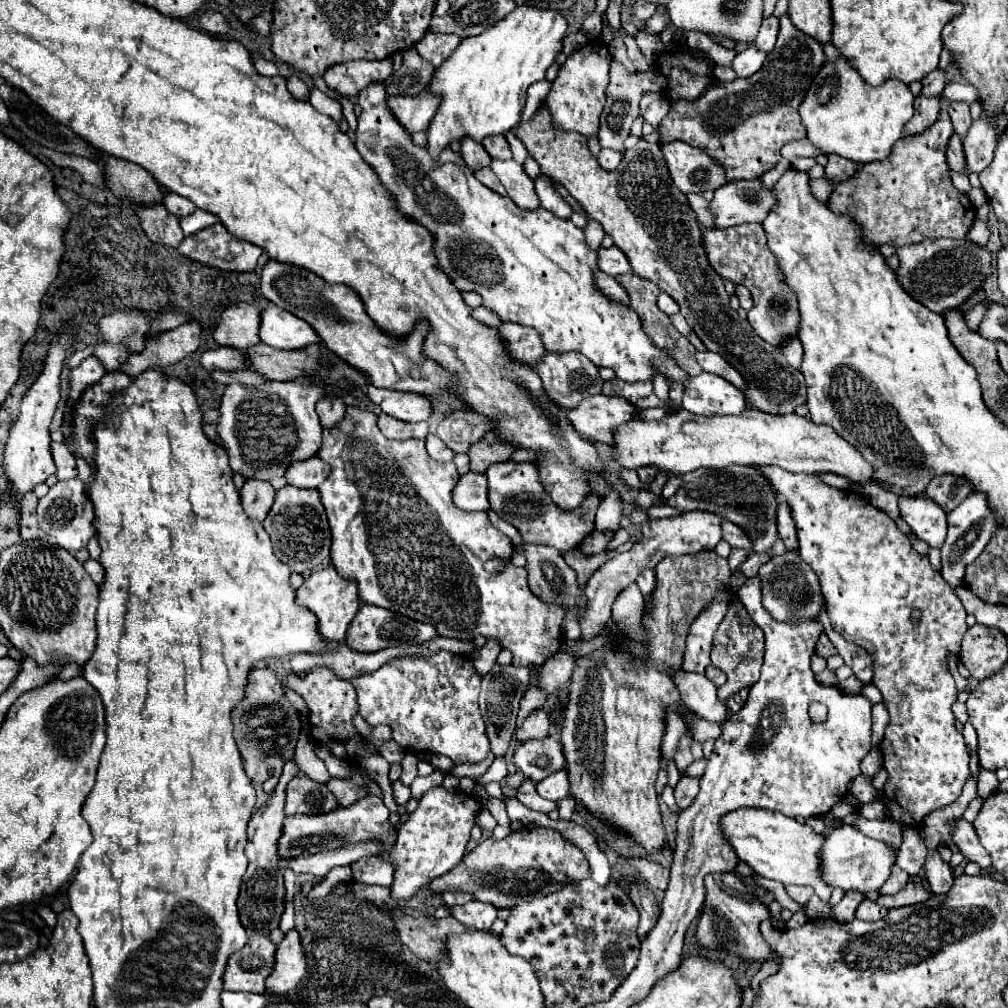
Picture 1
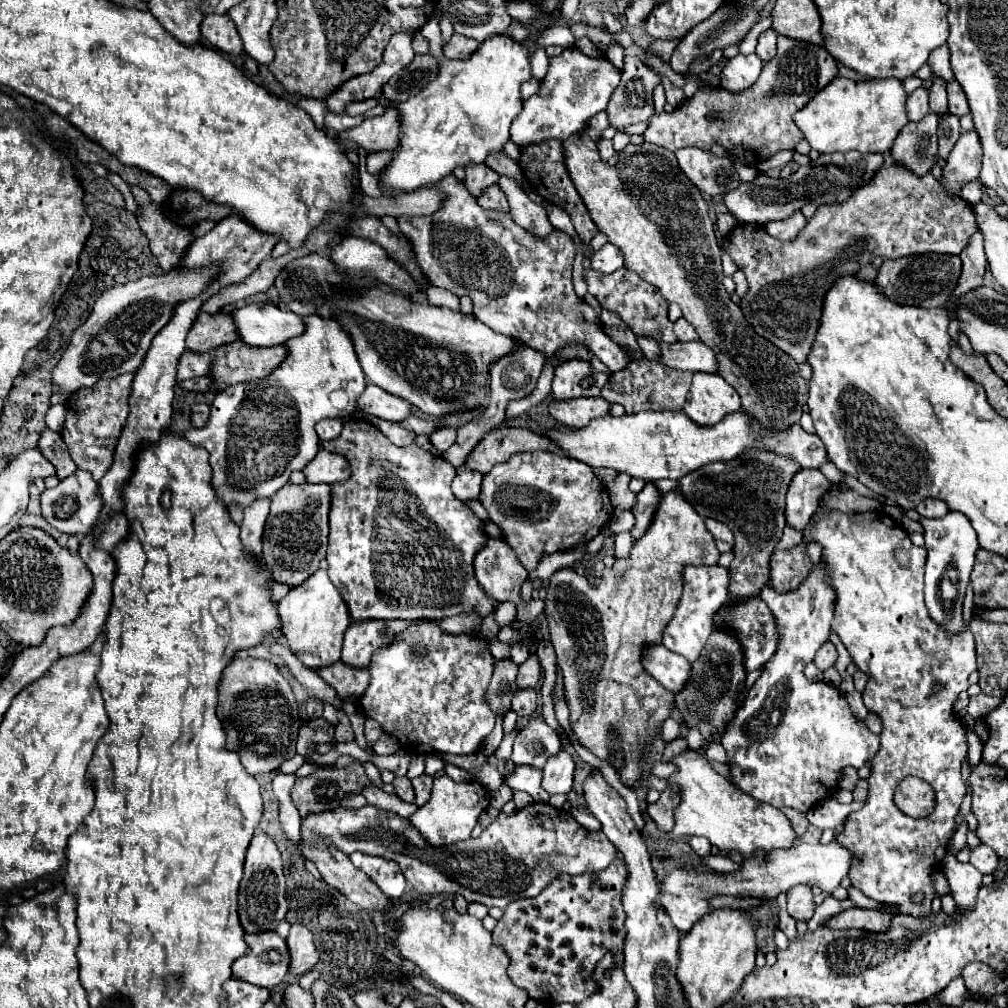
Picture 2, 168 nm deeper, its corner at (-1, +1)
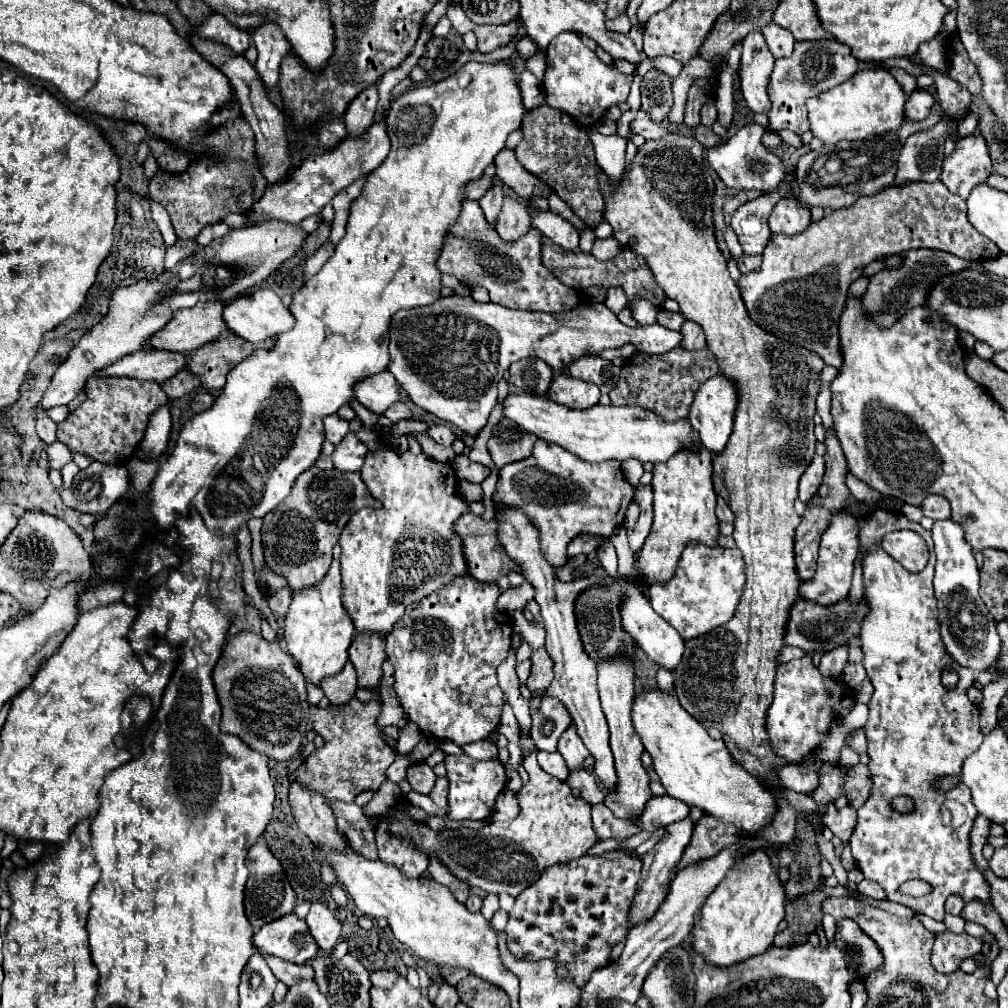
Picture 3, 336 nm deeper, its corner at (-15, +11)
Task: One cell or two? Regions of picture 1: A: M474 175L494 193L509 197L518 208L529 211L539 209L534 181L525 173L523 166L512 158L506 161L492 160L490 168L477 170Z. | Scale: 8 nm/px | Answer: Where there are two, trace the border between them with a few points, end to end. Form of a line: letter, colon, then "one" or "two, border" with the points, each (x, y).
A: two, border (489, 168), (502, 185), (506, 195)

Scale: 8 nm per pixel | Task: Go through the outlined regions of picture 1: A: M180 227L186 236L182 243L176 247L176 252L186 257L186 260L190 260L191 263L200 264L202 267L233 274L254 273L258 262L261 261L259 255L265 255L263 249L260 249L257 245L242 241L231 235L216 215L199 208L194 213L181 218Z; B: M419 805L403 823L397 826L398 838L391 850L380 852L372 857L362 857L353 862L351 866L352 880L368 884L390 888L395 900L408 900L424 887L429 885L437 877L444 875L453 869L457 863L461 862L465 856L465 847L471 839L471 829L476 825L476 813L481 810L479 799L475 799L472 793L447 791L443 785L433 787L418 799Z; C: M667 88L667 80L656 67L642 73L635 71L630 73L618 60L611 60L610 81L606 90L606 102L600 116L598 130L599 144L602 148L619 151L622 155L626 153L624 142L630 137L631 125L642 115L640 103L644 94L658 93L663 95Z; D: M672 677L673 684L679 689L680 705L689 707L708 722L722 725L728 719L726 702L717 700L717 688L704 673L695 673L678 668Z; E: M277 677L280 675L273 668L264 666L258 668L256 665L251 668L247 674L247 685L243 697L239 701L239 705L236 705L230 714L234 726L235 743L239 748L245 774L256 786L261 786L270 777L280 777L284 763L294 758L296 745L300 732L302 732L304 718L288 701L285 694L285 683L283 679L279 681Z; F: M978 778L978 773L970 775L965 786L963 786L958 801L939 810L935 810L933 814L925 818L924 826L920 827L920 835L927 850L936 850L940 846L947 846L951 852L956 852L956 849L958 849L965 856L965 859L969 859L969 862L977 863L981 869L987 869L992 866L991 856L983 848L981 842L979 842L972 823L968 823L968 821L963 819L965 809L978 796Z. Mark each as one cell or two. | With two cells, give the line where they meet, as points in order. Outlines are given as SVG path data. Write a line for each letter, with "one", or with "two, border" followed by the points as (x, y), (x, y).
A: two, border (219, 223), (215, 222), (186, 236)
B: two, border (379, 855), (387, 859), (394, 868), (390, 887)
C: one
D: one
E: one
F: two, border (962, 818), (959, 818), (951, 826), (951, 836), (957, 848)

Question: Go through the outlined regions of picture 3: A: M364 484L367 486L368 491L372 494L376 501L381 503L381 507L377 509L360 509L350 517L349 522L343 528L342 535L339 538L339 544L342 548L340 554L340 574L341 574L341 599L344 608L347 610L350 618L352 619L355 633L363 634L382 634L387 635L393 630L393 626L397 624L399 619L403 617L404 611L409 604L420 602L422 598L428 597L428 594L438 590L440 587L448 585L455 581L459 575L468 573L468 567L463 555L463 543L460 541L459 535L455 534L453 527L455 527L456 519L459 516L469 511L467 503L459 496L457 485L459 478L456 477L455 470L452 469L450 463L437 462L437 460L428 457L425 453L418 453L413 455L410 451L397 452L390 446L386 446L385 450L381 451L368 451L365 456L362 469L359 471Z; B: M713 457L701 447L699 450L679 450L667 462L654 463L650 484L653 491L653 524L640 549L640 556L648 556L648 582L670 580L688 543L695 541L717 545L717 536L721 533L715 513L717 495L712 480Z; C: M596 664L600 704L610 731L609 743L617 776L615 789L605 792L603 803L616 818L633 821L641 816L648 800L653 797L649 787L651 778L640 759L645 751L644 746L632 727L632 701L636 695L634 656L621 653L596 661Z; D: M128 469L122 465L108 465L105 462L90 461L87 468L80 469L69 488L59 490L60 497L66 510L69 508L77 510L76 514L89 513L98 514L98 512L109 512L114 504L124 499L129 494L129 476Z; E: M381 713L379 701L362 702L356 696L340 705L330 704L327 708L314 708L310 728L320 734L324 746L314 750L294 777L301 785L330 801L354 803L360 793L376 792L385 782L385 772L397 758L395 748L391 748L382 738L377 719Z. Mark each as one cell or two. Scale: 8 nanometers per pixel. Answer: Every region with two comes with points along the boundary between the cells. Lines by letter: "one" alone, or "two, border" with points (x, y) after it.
A: one
B: one
C: one
D: one
E: one

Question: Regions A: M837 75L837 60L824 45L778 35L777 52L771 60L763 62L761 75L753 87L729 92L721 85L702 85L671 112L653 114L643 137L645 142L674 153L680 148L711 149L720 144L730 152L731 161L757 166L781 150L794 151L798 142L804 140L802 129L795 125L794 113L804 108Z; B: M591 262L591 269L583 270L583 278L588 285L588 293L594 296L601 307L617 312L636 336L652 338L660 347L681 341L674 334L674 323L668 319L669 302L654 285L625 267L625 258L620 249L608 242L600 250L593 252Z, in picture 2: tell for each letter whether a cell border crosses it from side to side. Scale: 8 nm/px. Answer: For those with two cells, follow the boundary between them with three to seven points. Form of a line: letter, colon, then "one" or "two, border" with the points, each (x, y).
A: one
B: two, border (624, 267), (622, 266), (610, 273), (603, 274), (591, 269)

